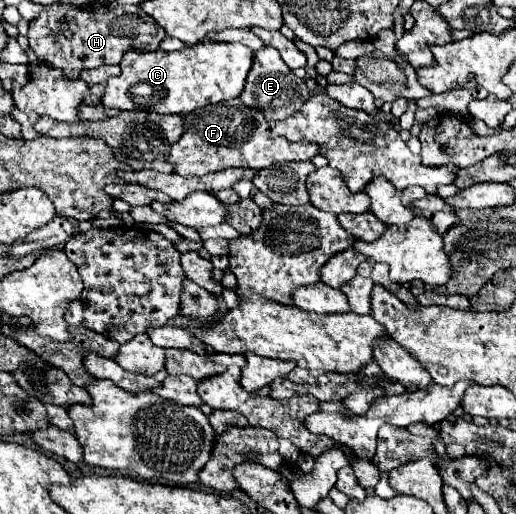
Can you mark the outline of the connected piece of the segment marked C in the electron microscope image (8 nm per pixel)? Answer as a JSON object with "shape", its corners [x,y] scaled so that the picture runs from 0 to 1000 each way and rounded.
{"shape":[[[386,82],[343,101],[320,101],[312,93],[297,101],[246,101],[234,117],[234,148],[207,156],[200,206],[227,214],[300,214],[304,222],[362,222],[401,202],[463,191],[486,121],[486,93],[444,82]]]}

